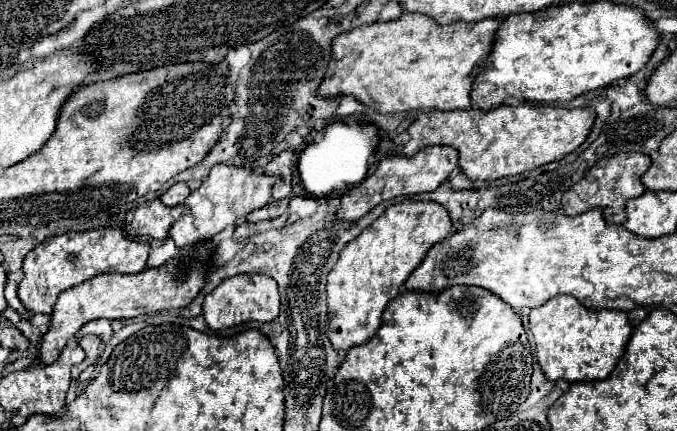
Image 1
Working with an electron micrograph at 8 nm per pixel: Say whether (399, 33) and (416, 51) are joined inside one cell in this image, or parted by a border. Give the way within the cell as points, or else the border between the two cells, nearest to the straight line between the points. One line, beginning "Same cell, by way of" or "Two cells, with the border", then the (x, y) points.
Same cell, by way of (404, 40)

